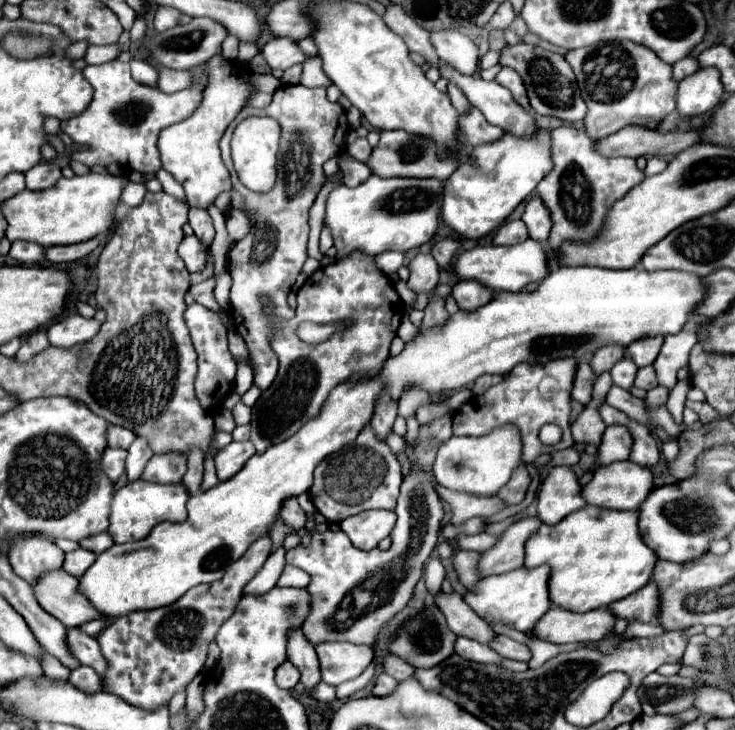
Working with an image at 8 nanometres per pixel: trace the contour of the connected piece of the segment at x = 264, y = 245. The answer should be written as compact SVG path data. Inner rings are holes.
M297 84L297 86L277 88L273 94L273 102L263 110L243 108L221 138L223 162L231 172L233 188L245 196L247 206L249 206L249 210L245 210L245 212L251 216L251 222L253 222L251 234L247 234L241 242L237 242L229 254L229 260L231 260L229 272L233 276L231 316L233 316L237 334L241 334L241 338L247 342L247 346L251 350L253 364L255 364L255 384L261 390L267 390L267 386L271 386L271 382L275 380L279 362L269 344L269 336L273 332L267 326L267 318L263 318L265 314L259 304L259 294L271 296L271 300L275 302L275 312L283 320L289 320L295 316L295 310L291 310L287 304L287 294L291 292L291 286L295 284L297 274L301 272L301 268L307 260L309 208L313 206L321 186L327 180L323 174L323 164L329 158L337 156L337 152L343 150L347 126L349 124L347 124L345 110L339 104L331 104L327 100L325 88L305 88L305 86ZM249 116L271 116L283 128L281 148L279 148L279 164L277 164L279 174L277 174L277 184L271 192L247 190L239 182L239 178L233 170L231 154L227 152L235 126Z

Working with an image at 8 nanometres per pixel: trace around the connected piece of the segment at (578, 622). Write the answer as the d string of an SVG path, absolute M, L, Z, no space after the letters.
M559 606L551 610L535 624L533 632L547 642L567 644L567 642L595 642L603 640L615 624L615 614L609 608L591 610L591 612L571 612Z

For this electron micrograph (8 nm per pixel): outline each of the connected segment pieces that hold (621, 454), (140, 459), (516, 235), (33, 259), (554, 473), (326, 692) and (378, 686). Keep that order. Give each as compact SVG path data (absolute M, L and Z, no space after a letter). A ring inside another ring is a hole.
M607 426L607 430L603 432L603 440L597 448L599 450L597 460L591 470L597 470L601 466L607 466L619 460L627 460L631 454L631 446L633 446L633 438L625 426Z
M135 438L135 442L129 446L129 456L127 456L127 478L129 480L137 480L139 474L143 474L147 462L151 460L153 452L151 448L147 446L147 440L145 438Z
M509 220L501 228L497 228L497 232L493 234L493 244L495 246L511 246L511 244L525 242L527 238L529 236L527 236L527 228L525 228L523 220Z
M19 240L19 242L13 242L9 256L21 264L41 264L45 262L45 248L33 242Z
M567 466L551 468L537 494L539 518L545 524L557 524L559 520L569 516L571 512L577 512L585 504L587 502L581 496L581 484L575 470Z
M319 682L313 690L311 690L311 696L315 700L321 700L321 702L333 702L335 700L335 688L325 684L325 682Z
M379 674L377 680L375 680L375 686L373 686L373 696L389 696L393 690L397 688L397 682L395 678L391 678L389 674Z

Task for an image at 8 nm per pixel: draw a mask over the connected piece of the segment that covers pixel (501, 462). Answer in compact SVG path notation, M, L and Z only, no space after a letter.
M501 426L487 436L451 436L437 450L433 472L437 484L449 490L465 490L479 496L493 496L507 484L513 470L521 464L521 442L515 426Z

